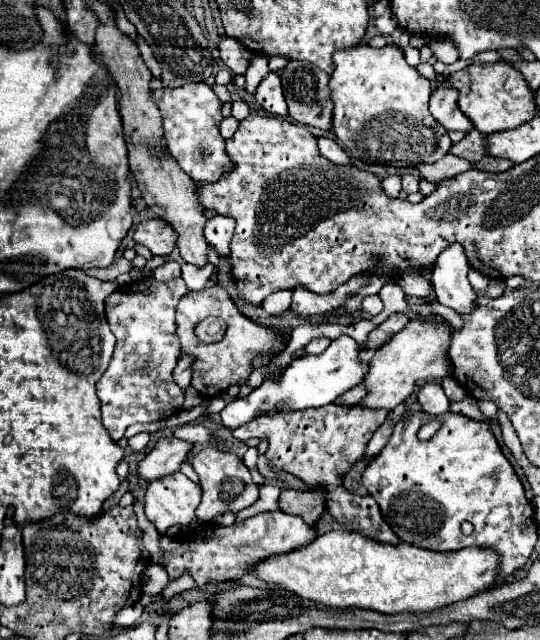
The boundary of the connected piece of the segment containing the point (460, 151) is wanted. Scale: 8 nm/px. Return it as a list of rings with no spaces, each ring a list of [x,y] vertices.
[[[472,129],[460,143],[452,145],[448,153],[456,155],[456,157],[464,157],[466,161],[476,163],[480,157],[486,155],[484,153],[484,137],[476,129]]]

